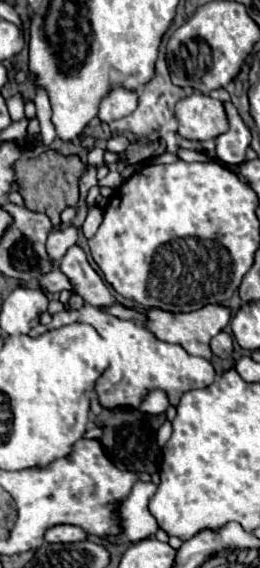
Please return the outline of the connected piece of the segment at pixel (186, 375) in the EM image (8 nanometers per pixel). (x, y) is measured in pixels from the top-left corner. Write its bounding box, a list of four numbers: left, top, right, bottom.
[39,305,215,409]

